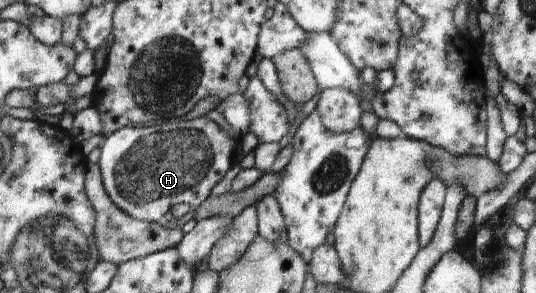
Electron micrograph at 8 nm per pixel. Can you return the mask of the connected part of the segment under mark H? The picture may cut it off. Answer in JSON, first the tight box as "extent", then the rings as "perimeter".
{"extent":[100,116,235,223],"perimeter":[[[208,116],[195,119],[156,122],[149,126],[124,126],[111,133],[100,143],[100,168],[102,183],[112,203],[132,219],[156,223],[172,206],[188,204],[193,210],[200,207],[210,191],[234,165],[235,140]]]}

